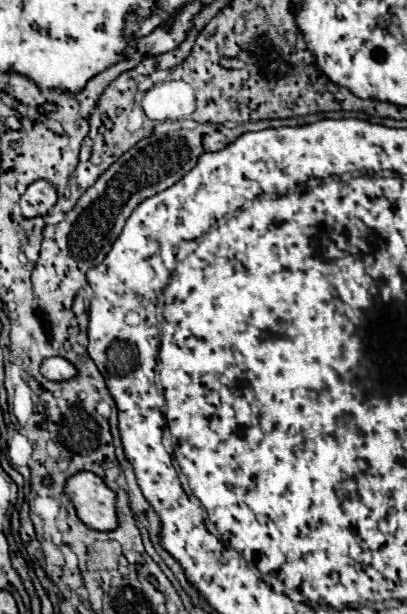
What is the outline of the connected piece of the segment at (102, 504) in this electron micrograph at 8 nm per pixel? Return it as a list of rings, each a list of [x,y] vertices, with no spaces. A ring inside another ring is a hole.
[[[82,471],[66,481],[66,493],[72,499],[82,523],[96,531],[114,531],[118,527],[116,493],[94,473]]]

